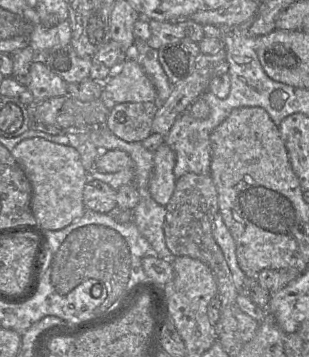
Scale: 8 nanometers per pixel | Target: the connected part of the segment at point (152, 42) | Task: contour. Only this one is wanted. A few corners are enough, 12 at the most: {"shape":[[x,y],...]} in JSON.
{"shape":[[148,20],[153,50],[182,39],[198,44],[203,26],[191,20]]}

